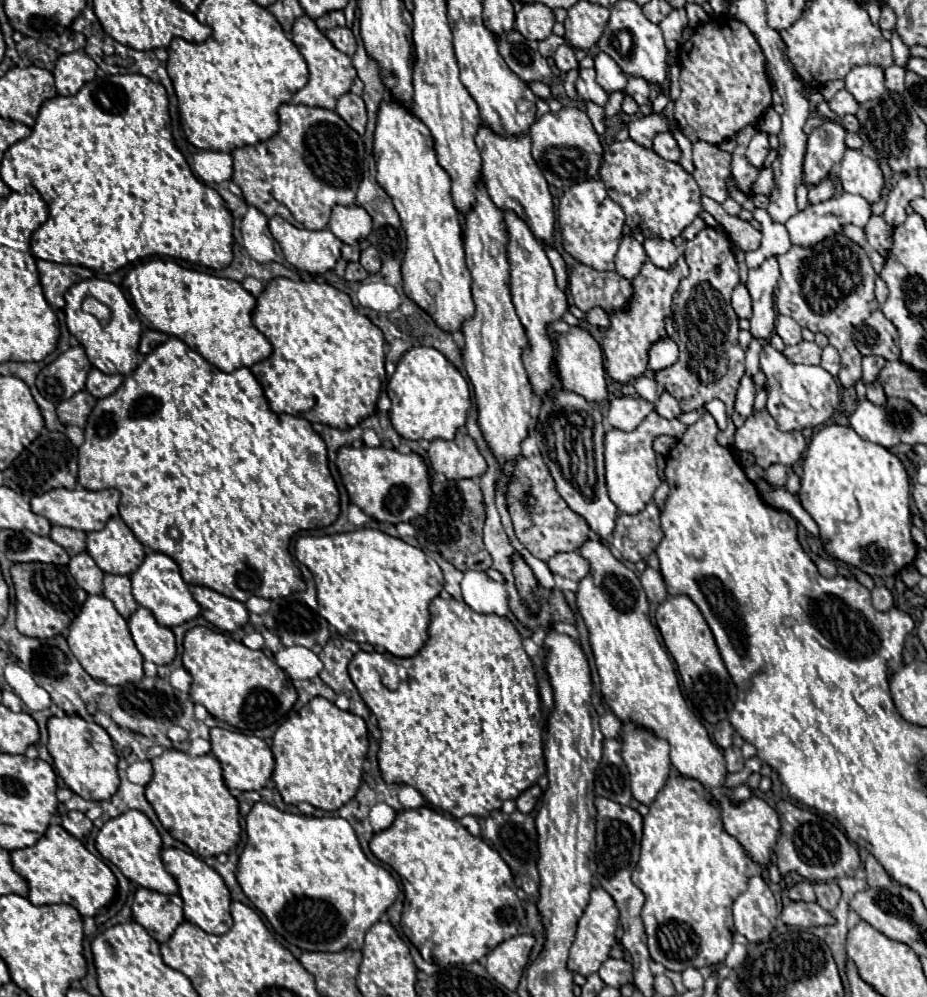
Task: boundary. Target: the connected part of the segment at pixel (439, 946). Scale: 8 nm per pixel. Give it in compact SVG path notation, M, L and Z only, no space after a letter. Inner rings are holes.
M430 807L404 809L396 815L394 823L376 833L370 841L370 851L382 861L388 863L402 879L404 885L404 913L402 927L408 939L422 949L424 945L430 951L430 961L441 965L470 964L482 961L484 955L500 945L502 941L518 935L520 919L524 917L522 903L516 895L512 883L512 873L502 861L498 851L494 851L484 839L472 837L466 827L456 823L452 817L444 817Z

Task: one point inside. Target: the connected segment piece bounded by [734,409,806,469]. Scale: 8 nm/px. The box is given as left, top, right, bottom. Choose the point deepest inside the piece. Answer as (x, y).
(759, 435)

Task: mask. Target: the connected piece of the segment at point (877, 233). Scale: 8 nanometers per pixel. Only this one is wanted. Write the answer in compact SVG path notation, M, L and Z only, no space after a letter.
M872 217L866 225L866 239L868 243L882 255L886 257L890 253L890 247L892 247L892 227L886 225L886 221L882 217Z

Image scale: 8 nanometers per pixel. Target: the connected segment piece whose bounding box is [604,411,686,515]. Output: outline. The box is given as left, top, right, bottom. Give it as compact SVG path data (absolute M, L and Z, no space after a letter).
M652 411L638 429L626 433L620 429L610 429L606 433L606 487L608 487L608 495L610 499L616 503L616 507L620 509L620 513L626 515L636 515L638 511L642 511L650 501L652 495L656 491L656 487L660 485L660 479L656 475L656 453L652 449L652 441L658 435L672 435L676 439L680 439L686 431L686 425L682 425L678 419L662 419L656 411Z

